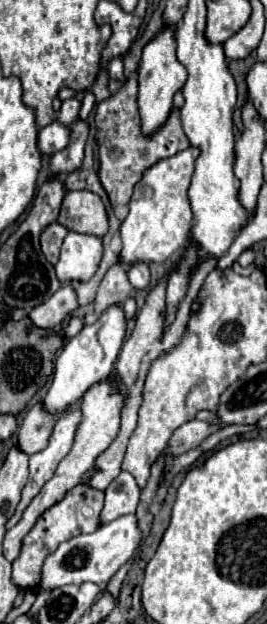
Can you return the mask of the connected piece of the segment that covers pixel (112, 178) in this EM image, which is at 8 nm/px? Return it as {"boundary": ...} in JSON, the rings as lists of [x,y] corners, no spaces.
{"boundary":[[[129,78],[119,88],[119,92],[115,92],[113,96],[109,96],[97,106],[95,124],[97,124],[97,144],[99,144],[99,180],[109,194],[113,208],[129,202],[135,184],[143,178],[147,168],[151,168],[161,158],[169,158],[189,146],[189,140],[187,136],[183,136],[183,128],[179,124],[179,110],[175,108],[169,120],[165,122],[165,126],[157,134],[143,138],[141,126],[139,126],[139,114],[137,114],[137,80],[135,78]]]}

